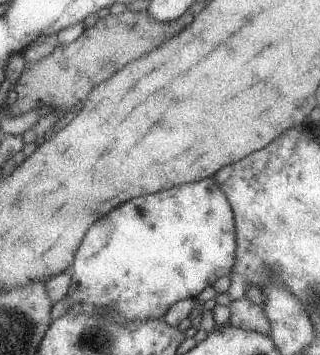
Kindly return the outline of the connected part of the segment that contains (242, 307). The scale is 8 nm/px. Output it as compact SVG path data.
M247 297L231 303L229 309L229 324L232 327L255 331L262 335L272 335L269 319L265 316L263 309L259 305L252 303Z

